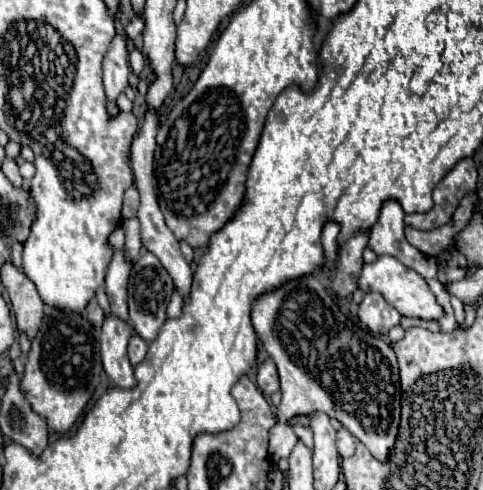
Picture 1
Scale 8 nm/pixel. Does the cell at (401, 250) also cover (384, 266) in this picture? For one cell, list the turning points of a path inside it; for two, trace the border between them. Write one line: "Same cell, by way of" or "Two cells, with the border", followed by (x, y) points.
Two cells, with the border (378, 256), (390, 255), (401, 261), (409, 269), (414, 269), (421, 277), (425, 278), (425, 281), (427, 281), (432, 292), (435, 294)

